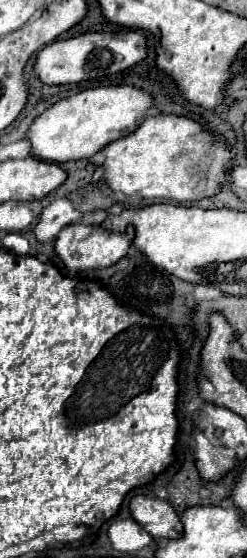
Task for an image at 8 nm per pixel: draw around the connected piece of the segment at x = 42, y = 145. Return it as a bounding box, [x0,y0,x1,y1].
[27,86,155,162]

